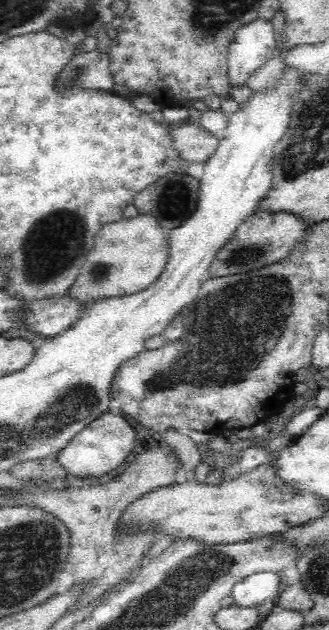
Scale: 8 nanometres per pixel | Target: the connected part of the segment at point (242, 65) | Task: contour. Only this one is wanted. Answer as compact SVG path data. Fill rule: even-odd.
M256 19L237 28L228 49L228 75L232 86L242 87L250 74L271 60L275 44L269 19Z

